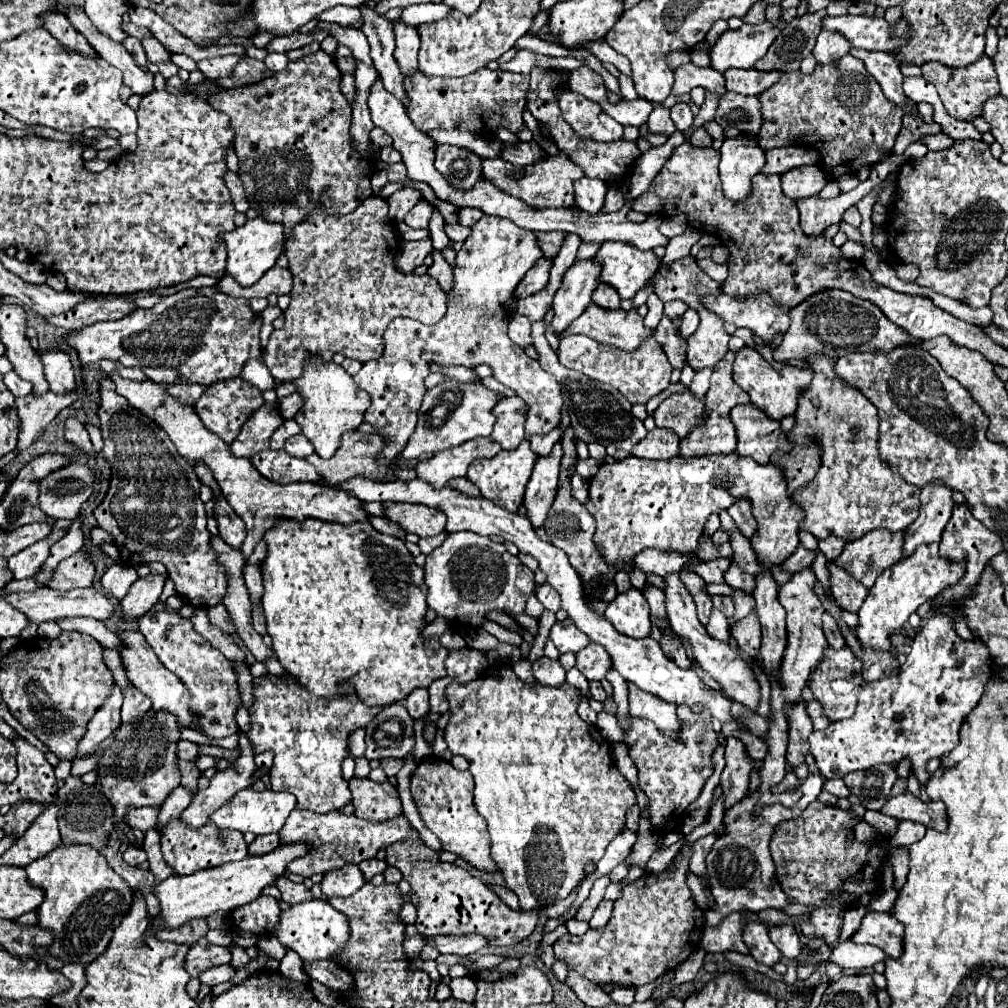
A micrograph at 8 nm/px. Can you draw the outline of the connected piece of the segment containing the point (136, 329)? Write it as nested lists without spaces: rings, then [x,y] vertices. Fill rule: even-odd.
[[[202,287],[202,289],[182,289],[170,297],[162,297],[150,309],[136,309],[128,317],[118,321],[104,321],[96,325],[88,325],[80,331],[72,331],[66,337],[76,351],[82,363],[94,363],[100,359],[112,359],[122,363],[124,367],[138,367],[142,373],[156,383],[198,383],[198,385],[212,385],[220,379],[232,379],[242,373],[242,367],[248,359],[262,357],[260,345],[260,327],[262,317],[254,313],[246,299],[234,299],[230,295],[220,293],[216,287]]]

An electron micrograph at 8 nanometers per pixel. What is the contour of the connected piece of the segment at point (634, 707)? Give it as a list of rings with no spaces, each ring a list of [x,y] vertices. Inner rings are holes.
[[[628,683],[628,705],[630,705],[630,715],[648,717],[650,721],[656,723],[656,727],[662,733],[668,733],[670,737],[678,733],[680,723],[676,717],[676,705],[670,705],[668,701],[648,691],[642,691],[632,683]]]

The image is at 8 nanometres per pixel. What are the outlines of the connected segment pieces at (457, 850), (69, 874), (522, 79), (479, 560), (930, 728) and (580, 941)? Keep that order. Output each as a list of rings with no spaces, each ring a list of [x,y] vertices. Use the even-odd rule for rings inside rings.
[[[428,757],[416,767],[410,783],[414,803],[426,823],[426,827],[440,839],[442,849],[464,859],[470,867],[482,873],[500,873],[498,865],[490,855],[490,837],[486,821],[476,811],[472,801],[474,781],[470,771],[458,771],[448,761]]]
[[[60,845],[26,865],[26,873],[46,895],[38,907],[38,925],[54,931],[54,945],[46,953],[64,963],[92,963],[108,947],[114,927],[128,913],[132,889],[90,845]]]
[[[478,69],[468,77],[442,79],[442,77],[426,77],[420,71],[404,77],[404,89],[408,95],[406,113],[410,121],[424,133],[430,129],[460,129],[482,133],[490,129],[498,129],[502,125],[514,129],[522,129],[522,111],[526,105],[530,75],[506,73],[506,71],[490,71]]]
[[[468,531],[460,533],[450,533],[446,541],[436,547],[428,557],[426,557],[426,585],[428,585],[428,605],[440,615],[450,621],[458,623],[470,623],[474,627],[480,627],[486,611],[512,611],[512,613],[522,613],[526,607],[526,599],[534,589],[534,573],[522,565],[522,561],[514,555],[510,555],[504,547],[504,543],[496,543],[490,537],[480,537]]]
[[[938,613],[934,615],[926,627],[914,637],[914,643],[912,643],[912,651],[906,659],[906,663],[900,667],[900,671],[896,675],[890,675],[886,679],[878,679],[878,681],[872,681],[872,683],[866,683],[866,687],[858,693],[858,707],[856,707],[856,713],[850,717],[850,719],[844,719],[844,721],[834,721],[830,723],[826,729],[822,731],[814,731],[812,737],[810,737],[810,747],[812,747],[812,755],[816,759],[816,765],[818,765],[818,771],[826,777],[826,779],[842,779],[846,773],[852,773],[852,771],[864,771],[864,769],[872,769],[872,767],[878,767],[880,763],[884,765],[898,765],[902,759],[910,759],[910,767],[912,767],[912,773],[916,775],[916,779],[920,781],[920,785],[924,785],[930,775],[926,771],[926,763],[934,757],[942,757],[944,753],[950,753],[956,745],[958,745],[958,731],[960,731],[960,725],[964,721],[964,717],[978,705],[980,697],[982,697],[982,689],[990,677],[990,671],[992,671],[992,659],[988,657],[988,649],[984,649],[984,645],[980,645],[980,641],[964,641],[956,635],[954,627],[952,627],[952,621],[950,621],[950,615],[948,613]]]
[[[686,843],[676,855],[678,863],[672,863],[658,875],[644,873],[632,885],[624,887],[622,895],[614,901],[610,921],[580,937],[560,937],[554,943],[556,959],[566,961],[568,969],[584,973],[596,985],[608,981],[624,987],[640,987],[676,969],[698,947],[704,931],[704,911],[694,903],[686,885],[690,857],[692,845]]]

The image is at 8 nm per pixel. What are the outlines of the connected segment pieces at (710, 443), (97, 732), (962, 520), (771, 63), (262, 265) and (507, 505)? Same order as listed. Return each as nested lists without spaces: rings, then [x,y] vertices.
[[[728,351],[726,357],[716,363],[712,379],[710,379],[710,389],[706,393],[708,421],[702,427],[696,427],[684,441],[680,441],[680,455],[702,457],[702,455],[710,455],[710,453],[734,453],[736,451],[736,429],[730,421],[730,409],[740,403],[750,403],[750,397],[744,389],[740,389],[732,381],[732,361],[734,361],[734,353]]]
[[[114,685],[110,697],[98,707],[92,721],[88,723],[88,733],[78,745],[78,755],[96,749],[106,737],[110,737],[120,727],[120,707],[122,707],[120,693],[122,693],[120,687]]]
[[[966,503],[962,505],[954,505],[954,511],[952,511],[952,519],[948,521],[944,533],[942,533],[942,541],[940,541],[940,555],[946,557],[946,559],[952,559],[952,561],[966,561],[966,575],[962,577],[962,581],[958,585],[954,585],[952,589],[946,589],[944,593],[940,593],[940,597],[936,601],[932,601],[932,607],[946,607],[946,603],[954,601],[952,607],[958,605],[958,601],[964,601],[964,597],[968,597],[968,593],[972,593],[972,589],[976,587],[976,581],[980,579],[980,573],[984,571],[986,563],[1002,553],[1004,547],[1002,547],[1002,541],[1000,537],[986,529],[984,525],[980,525],[980,521],[976,521],[970,513],[970,509],[966,507]]]
[[[826,9],[814,15],[802,15],[788,23],[770,45],[768,53],[754,67],[758,71],[798,71],[802,59],[808,57],[814,49],[824,17],[828,17]]]
[[[262,217],[256,219],[248,219],[246,225],[228,231],[222,235],[226,247],[228,247],[228,265],[226,265],[226,273],[232,275],[240,285],[250,287],[254,285],[268,269],[272,269],[276,265],[276,259],[280,257],[282,249],[284,249],[284,225],[280,223],[272,223],[266,221]]]
[[[522,441],[522,445],[514,451],[500,451],[496,457],[488,459],[488,461],[474,461],[468,469],[468,479],[480,489],[480,493],[488,499],[492,499],[494,503],[502,505],[504,509],[516,513],[518,507],[522,505],[522,499],[524,499],[524,489],[526,489],[526,483],[532,475],[532,467],[536,463],[536,455],[532,453],[530,449],[530,443],[528,441]]]

